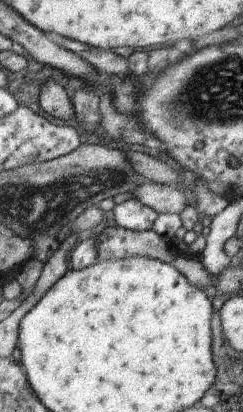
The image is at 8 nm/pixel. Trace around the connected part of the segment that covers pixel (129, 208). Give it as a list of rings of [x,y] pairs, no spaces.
[[[136,197],[121,202],[114,208],[115,220],[118,225],[133,231],[151,231],[160,216],[157,210],[143,204]]]

